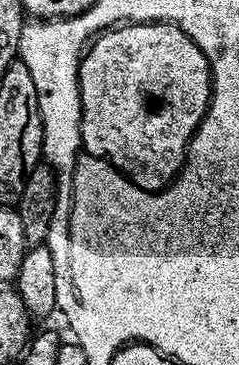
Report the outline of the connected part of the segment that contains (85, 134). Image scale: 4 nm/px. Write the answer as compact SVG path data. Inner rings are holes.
M134 22L131 24L121 24L113 26L110 30L97 33L91 39L90 45L85 49L80 60L80 139L81 149L100 159L108 162L116 168L121 175L129 181L131 185L142 188L144 191L156 193L163 190L179 174L188 155L189 141L192 134L200 126L201 120L208 111L208 101L212 99L212 70L208 67L206 56L182 32L171 22Z

